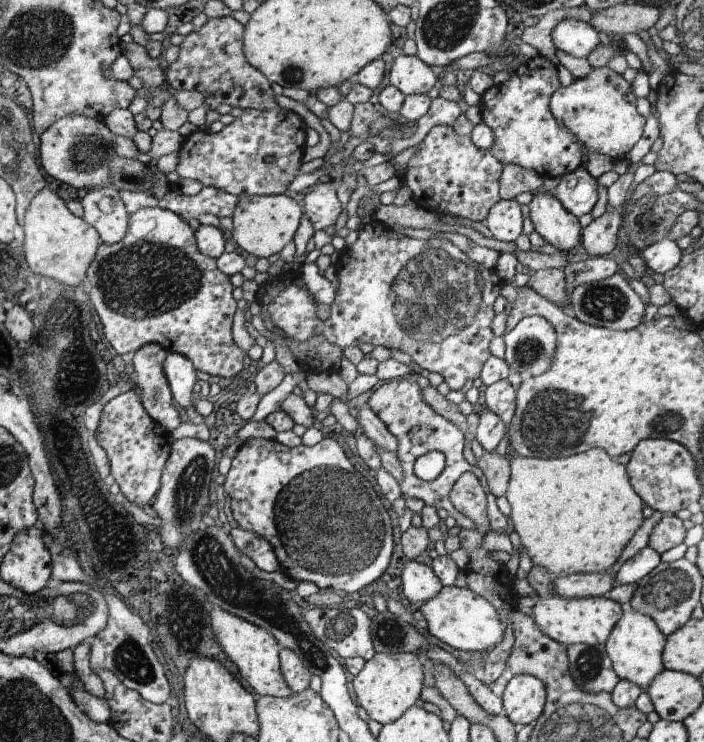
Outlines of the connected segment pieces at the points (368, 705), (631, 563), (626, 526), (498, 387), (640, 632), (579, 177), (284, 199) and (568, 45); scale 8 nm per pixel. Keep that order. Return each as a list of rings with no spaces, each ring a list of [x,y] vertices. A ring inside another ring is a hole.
[[[411,652],[396,654],[377,653],[365,661],[362,670],[354,677],[352,686],[358,704],[366,710],[372,720],[385,725],[397,721],[416,704],[422,692],[422,664]]]
[[[646,545],[642,550],[639,550],[635,555],[632,555],[628,560],[619,566],[617,573],[618,584],[627,585],[637,583],[646,574],[650,574],[661,561],[661,554],[652,550],[650,545]]]
[[[596,447],[569,457],[558,458],[523,457],[519,455],[517,458],[515,457],[511,460],[510,468],[511,475],[504,500],[510,503],[511,506],[510,520],[512,520],[512,526],[514,526],[514,530],[518,533],[522,546],[526,548],[526,552],[528,552],[528,556],[530,556],[533,564],[544,567],[556,577],[570,576],[576,573],[601,573],[612,568],[645,519],[642,515],[642,508],[645,504],[638,494],[636,494],[634,488],[632,488],[628,478],[627,468],[618,463],[616,458],[611,457],[603,448]]]
[[[507,379],[491,384],[485,391],[486,406],[508,427],[517,407],[517,389]]]
[[[623,605],[620,620],[616,622],[612,632],[608,635],[605,649],[616,674],[622,680],[633,682],[645,691],[649,688],[652,679],[664,669],[662,651],[665,640],[665,634],[650,615],[636,612],[630,606]]]
[[[584,166],[561,176],[560,184],[553,194],[564,205],[564,208],[580,218],[582,214],[591,212],[598,200],[597,180]]]
[[[241,195],[234,209],[232,236],[240,248],[258,258],[281,252],[297,231],[302,218],[300,204],[286,195]]]
[[[576,19],[561,20],[551,32],[551,37],[556,50],[564,50],[576,58],[587,58],[600,45],[598,31],[590,23]]]

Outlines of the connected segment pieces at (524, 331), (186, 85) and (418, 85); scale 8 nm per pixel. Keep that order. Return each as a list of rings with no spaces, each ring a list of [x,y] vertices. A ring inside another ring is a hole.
[[[524,317],[503,337],[503,359],[510,372],[518,372],[525,381],[544,374],[550,368],[557,349],[557,332],[544,317]]]
[[[222,17],[208,19],[200,28],[186,35],[184,42],[179,45],[178,58],[165,67],[165,80],[173,88],[174,92],[183,90],[195,90],[205,96],[205,106],[215,109],[219,104],[229,104],[244,109],[258,109],[259,111],[271,111],[276,106],[272,88],[268,77],[254,67],[246,58],[244,51],[245,26],[234,17]]]
[[[399,55],[390,68],[388,82],[405,95],[427,94],[436,84],[436,76],[430,65],[418,55]]]

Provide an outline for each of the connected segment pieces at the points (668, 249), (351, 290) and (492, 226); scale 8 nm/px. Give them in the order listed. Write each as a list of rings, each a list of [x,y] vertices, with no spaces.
[[[666,237],[647,246],[639,252],[639,255],[645,260],[648,272],[663,275],[680,262],[682,249],[678,247],[676,241]]]
[[[374,218],[370,223],[366,224],[363,229],[358,229],[358,238],[353,246],[350,248],[344,248],[341,251],[339,260],[336,264],[337,276],[339,278],[339,288],[335,291],[335,298],[329,304],[330,316],[328,319],[321,320],[316,315],[316,306],[313,296],[305,288],[299,288],[297,285],[290,285],[284,290],[280,291],[278,296],[270,298],[267,310],[271,321],[276,324],[286,336],[294,338],[294,340],[308,340],[313,335],[322,334],[328,342],[337,344],[340,348],[347,349],[350,347],[357,347],[360,344],[374,344],[382,345],[392,350],[396,348],[402,352],[408,353],[414,360],[414,364],[422,368],[426,368],[429,372],[438,372],[440,376],[444,377],[444,382],[448,384],[451,390],[460,390],[462,386],[466,384],[466,380],[474,380],[480,377],[480,373],[484,363],[490,356],[494,356],[494,350],[490,350],[490,346],[494,346],[494,332],[491,329],[491,322],[493,318],[496,318],[498,314],[498,295],[500,295],[501,288],[504,284],[501,275],[499,275],[495,268],[488,269],[484,265],[479,265],[474,262],[470,256],[468,256],[468,250],[462,250],[462,246],[455,246],[451,241],[447,239],[413,239],[395,233],[389,229],[387,225],[376,220]]]
[[[502,199],[489,210],[484,224],[493,238],[514,242],[522,234],[523,214],[516,199]]]

